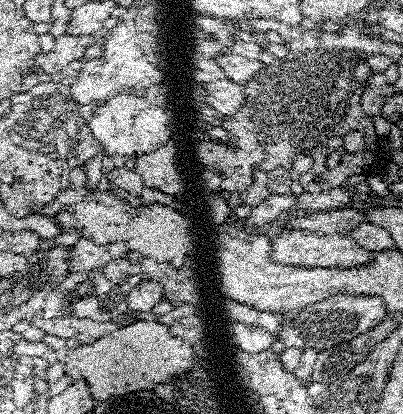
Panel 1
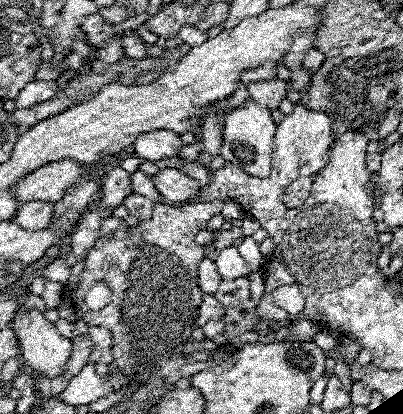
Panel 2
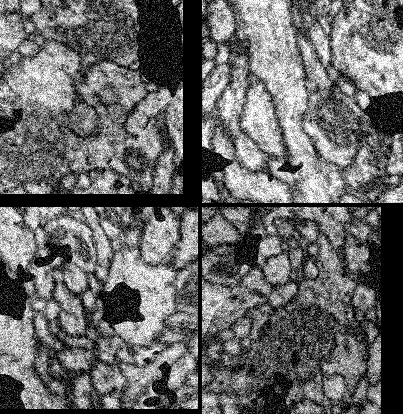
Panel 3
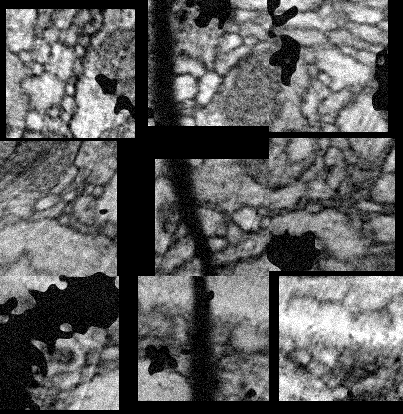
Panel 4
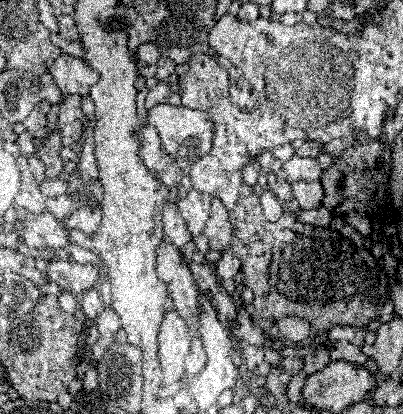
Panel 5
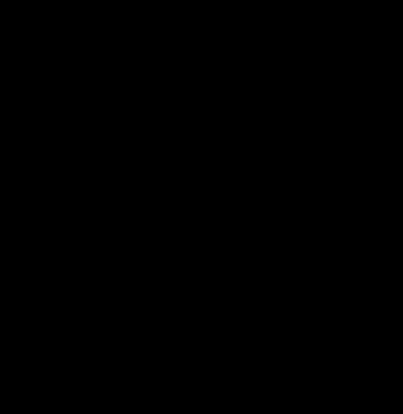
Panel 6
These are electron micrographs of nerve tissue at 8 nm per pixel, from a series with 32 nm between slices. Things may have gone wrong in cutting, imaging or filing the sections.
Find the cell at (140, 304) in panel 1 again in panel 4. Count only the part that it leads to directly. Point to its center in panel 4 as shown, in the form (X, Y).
(92, 338)

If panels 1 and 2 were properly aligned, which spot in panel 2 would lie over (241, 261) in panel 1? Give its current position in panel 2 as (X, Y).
(86, 139)

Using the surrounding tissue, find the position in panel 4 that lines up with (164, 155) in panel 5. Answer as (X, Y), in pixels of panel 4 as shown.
(166, 251)

